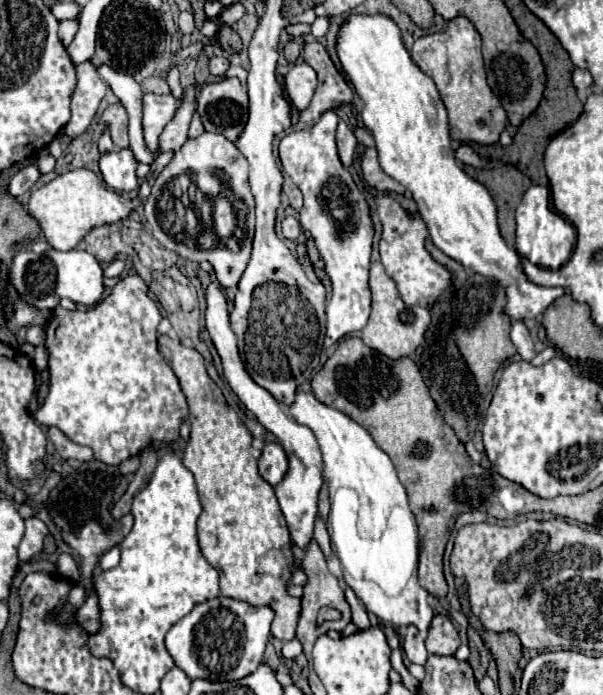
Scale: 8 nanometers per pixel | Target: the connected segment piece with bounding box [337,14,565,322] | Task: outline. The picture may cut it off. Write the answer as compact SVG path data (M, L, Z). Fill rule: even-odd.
M349 14L341 22L337 32L337 56L347 78L355 86L355 92L363 100L361 116L365 126L375 136L381 168L413 194L417 212L421 214L421 220L427 226L431 242L449 258L459 262L463 268L497 280L505 288L507 304L503 312L511 318L511 322L525 322L529 318L537 318L539 314L543 314L553 300L565 294L565 290L537 286L525 276L523 268L517 266L517 252L511 250L499 234L497 210L489 190L483 184L469 178L455 162L455 152L451 148L449 138L447 110L439 98L435 82L425 72L421 72L421 68L411 60L407 48L403 46L397 22L385 14Z

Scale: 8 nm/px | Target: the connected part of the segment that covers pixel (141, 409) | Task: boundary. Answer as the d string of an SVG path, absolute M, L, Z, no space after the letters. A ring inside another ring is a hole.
M129 274L119 280L111 294L89 310L71 312L57 306L53 310L53 318L45 326L51 388L43 406L35 412L35 418L43 426L57 426L73 442L89 446L97 460L113 466L137 456L141 448L147 448L155 440L177 440L179 426L187 418L187 402L177 376L157 350L159 322L159 308L147 296L147 284L137 274Z

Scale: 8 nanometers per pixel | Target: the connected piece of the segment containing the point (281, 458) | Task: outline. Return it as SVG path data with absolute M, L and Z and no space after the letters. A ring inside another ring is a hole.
M269 442L261 450L259 458L259 474L271 484L277 486L281 482L281 476L285 476L287 460L285 460L285 450L277 442Z

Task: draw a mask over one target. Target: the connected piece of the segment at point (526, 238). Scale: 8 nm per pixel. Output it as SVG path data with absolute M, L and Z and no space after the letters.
M533 184L525 192L525 196L515 212L515 220L517 220L515 248L517 248L519 256L527 258L531 264L535 264L539 268L553 268L553 270L563 266L569 260L569 256L575 248L577 234L575 234L575 228L569 224L569 220L565 220L561 214L557 214L551 208L549 190L545 186Z

